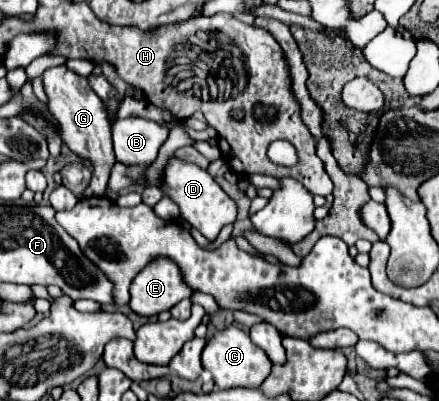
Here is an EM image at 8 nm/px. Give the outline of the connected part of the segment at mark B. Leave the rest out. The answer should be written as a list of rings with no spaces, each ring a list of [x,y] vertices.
[[[109,117],[109,121],[111,121],[111,129],[113,129],[113,151],[115,151],[117,161],[123,165],[129,165],[129,167],[131,165],[133,167],[153,165],[161,145],[167,141],[169,127],[137,117],[127,117],[127,119],[119,119],[119,121],[113,121],[113,117]]]

